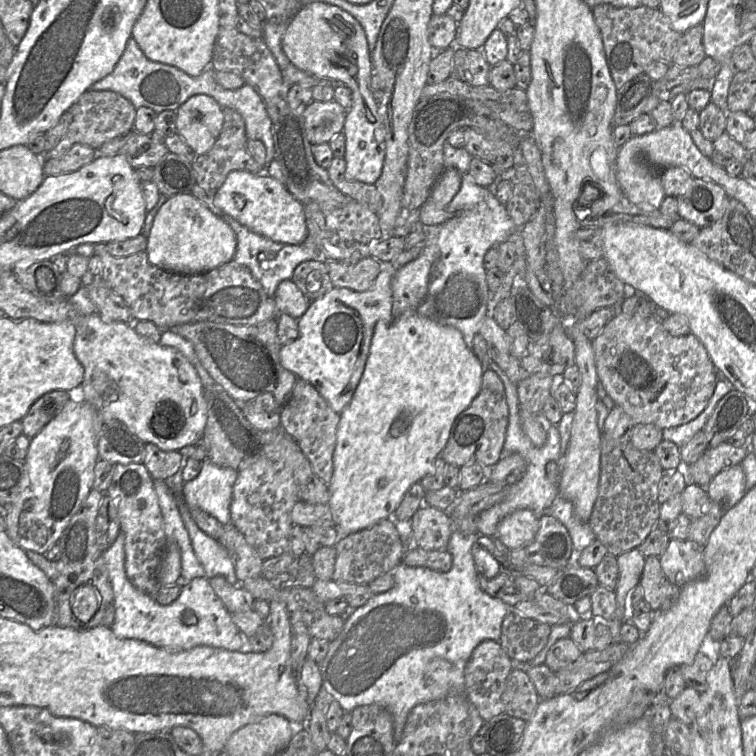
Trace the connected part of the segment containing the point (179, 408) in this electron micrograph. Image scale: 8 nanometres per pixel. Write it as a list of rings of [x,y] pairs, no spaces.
[[[99,313],[78,315],[73,320],[76,335],[74,353],[84,367],[84,400],[125,423],[144,443],[153,443],[164,451],[179,451],[203,437],[207,419],[204,386],[191,362],[175,347],[163,346],[137,334],[133,323],[106,322]]]

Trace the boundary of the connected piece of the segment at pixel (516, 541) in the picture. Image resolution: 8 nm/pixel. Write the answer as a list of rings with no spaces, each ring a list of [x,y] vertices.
[[[517,510],[500,521],[497,537],[509,550],[525,548],[534,540],[539,525],[539,515],[532,510]]]

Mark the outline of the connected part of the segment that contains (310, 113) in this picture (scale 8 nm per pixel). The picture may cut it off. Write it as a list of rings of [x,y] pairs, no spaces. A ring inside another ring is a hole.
[[[312,101],[304,110],[303,116],[307,137],[312,145],[329,143],[337,134],[343,133],[347,111],[336,101]]]

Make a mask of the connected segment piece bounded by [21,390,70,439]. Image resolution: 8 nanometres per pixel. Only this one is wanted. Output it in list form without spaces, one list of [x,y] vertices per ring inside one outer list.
[[[54,390],[41,396],[34,402],[21,420],[23,426],[22,433],[32,439],[61,412],[69,400],[69,393],[63,390]]]

